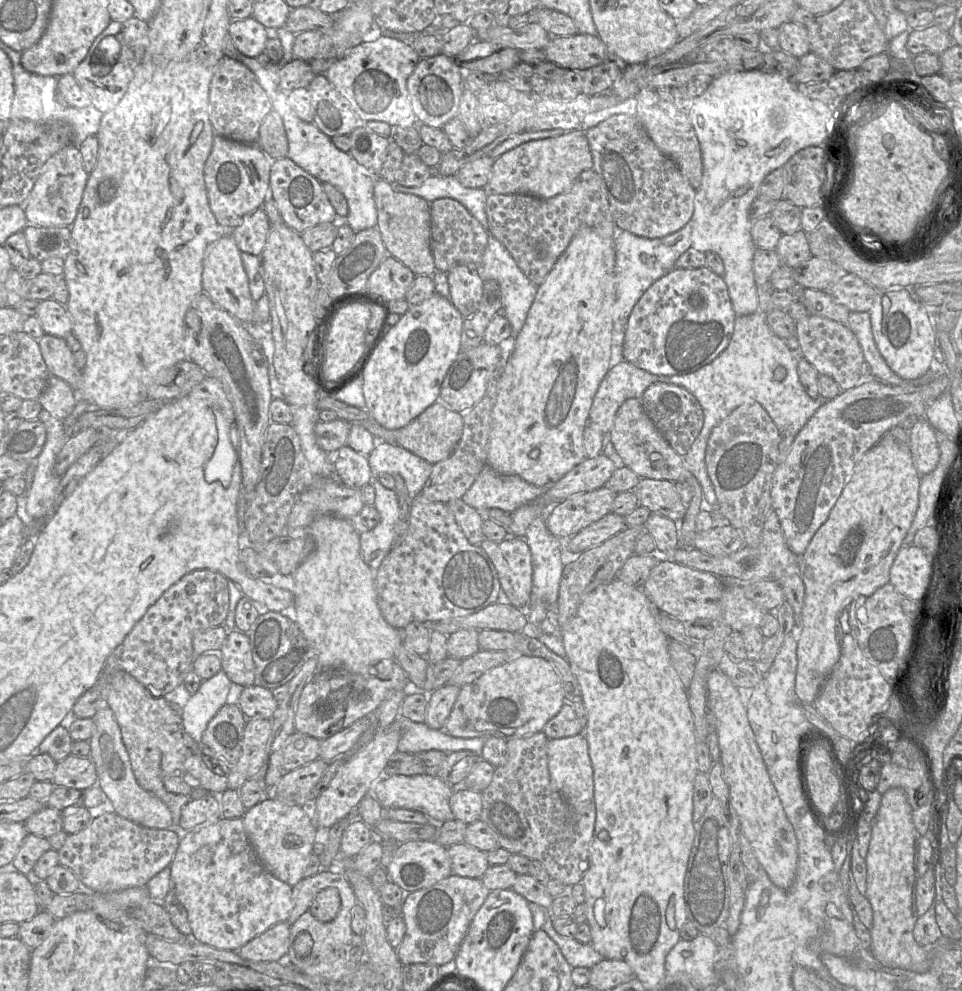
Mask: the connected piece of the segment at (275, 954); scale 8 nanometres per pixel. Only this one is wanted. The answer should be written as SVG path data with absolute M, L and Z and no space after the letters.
M280 922L243 945L236 951L245 960L278 961L290 947L290 924Z

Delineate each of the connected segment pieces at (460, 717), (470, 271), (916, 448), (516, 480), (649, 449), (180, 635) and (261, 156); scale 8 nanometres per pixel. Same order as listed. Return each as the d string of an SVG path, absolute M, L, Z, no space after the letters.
M521 656L462 686L441 729L459 738L500 737L508 741L542 731L564 702L564 689L554 666L543 658Z
M459 264L447 273L450 301L466 319L478 310L483 295L484 281L473 264Z
M920 418L911 424L909 448L921 476L929 474L937 467L940 450L936 431L926 418Z
M485 464L461 499L486 517L490 509L512 513L547 489L548 487L534 486L517 475L500 474Z
M638 398L625 400L617 411L614 426L609 433L609 440L621 457L624 466L629 467L641 479L669 480L672 482L687 482L693 489L693 498L688 504L683 523L690 522L702 504L703 493L697 479L687 470L683 457L677 454L658 431L648 417Z
M200 569L184 575L169 587L160 598L152 604L142 618L134 625L124 640L108 657L102 672L93 687L87 690L74 704L71 717L92 718L97 711L108 707L109 676L122 670L133 676L148 688L155 697L164 696L181 685L186 674L192 669L196 657L193 649L193 637L199 630L224 625L229 611L229 580L221 573Z
M215 135L213 146L204 166L204 180L209 206L217 222L225 228L235 228L258 208L262 208L270 188L270 171L273 160L255 144L239 143Z

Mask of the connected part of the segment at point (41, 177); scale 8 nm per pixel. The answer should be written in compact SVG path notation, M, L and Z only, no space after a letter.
M69 144L51 156L43 165L23 207L29 225L42 227L71 227L89 174L83 166L79 147Z

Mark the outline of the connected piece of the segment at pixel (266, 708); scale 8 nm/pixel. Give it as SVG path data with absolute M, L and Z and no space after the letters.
M256 684L244 687L236 703L247 722L250 719L271 719L278 708L272 691Z

